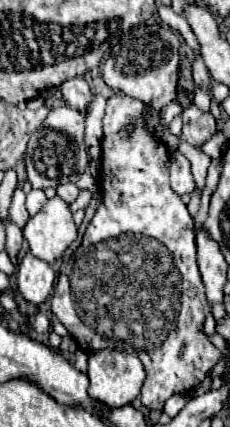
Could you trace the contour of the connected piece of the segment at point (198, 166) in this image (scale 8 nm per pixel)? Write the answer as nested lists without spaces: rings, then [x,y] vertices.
[[[189,147],[187,151],[187,159],[191,161],[191,171],[193,171],[193,177],[195,177],[195,185],[203,191],[203,185],[205,185],[205,177],[207,177],[207,169],[209,169],[209,163],[211,163],[211,157],[197,151],[195,147]]]

